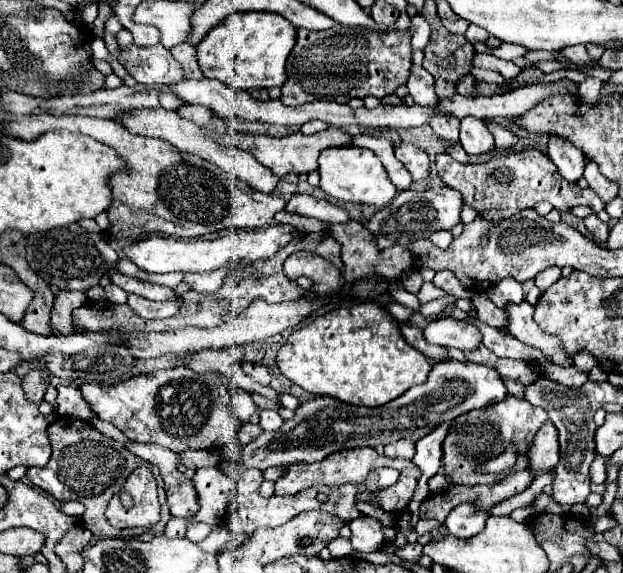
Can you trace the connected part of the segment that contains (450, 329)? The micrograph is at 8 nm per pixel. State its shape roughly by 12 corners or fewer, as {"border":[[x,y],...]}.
{"border":[[442,315],[424,327],[432,345],[474,351],[482,333],[468,319]]}

